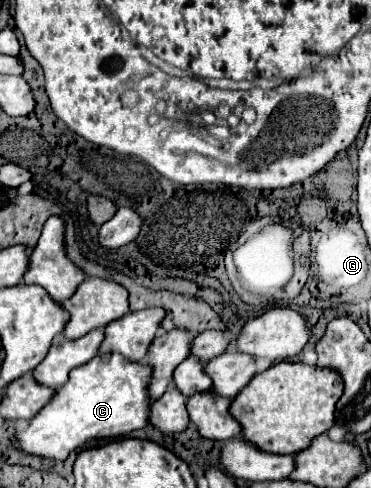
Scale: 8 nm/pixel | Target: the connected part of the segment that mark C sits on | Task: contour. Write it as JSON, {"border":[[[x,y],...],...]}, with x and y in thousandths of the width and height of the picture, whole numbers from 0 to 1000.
{"border":[[[280,725],[248,734],[232,754],[237,766],[221,766],[221,750],[199,754],[183,783],[151,799],[140,820],[81,861],[65,881],[43,885],[43,922],[75,934],[178,943],[199,922],[248,918],[270,902],[329,898],[399,869],[399,787],[410,762],[399,746],[345,742],[313,725]]]}

